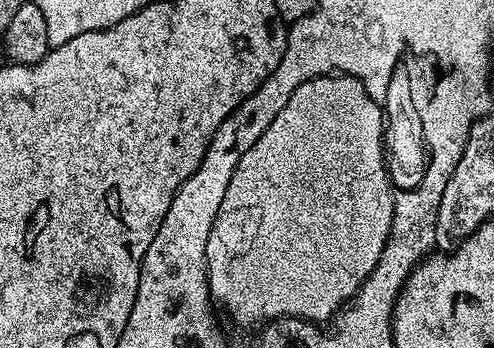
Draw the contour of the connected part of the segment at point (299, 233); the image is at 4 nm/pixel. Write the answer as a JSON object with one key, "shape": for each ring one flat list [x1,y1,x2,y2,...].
{"shape":[[324,75,301,83,301,87,289,95,289,103,277,111,277,119,265,127,261,139,257,139,257,143,253,143,253,147,241,155,241,163,237,163,233,175,227,181,225,199,221,199,221,211,217,211,217,219,207,240,207,282,211,288,212,302,220,310,223,308,237,324,259,327,285,317,297,317,312,323,330,322,344,308,345,303,354,298,373,267,377,267,393,227,396,192,391,187,385,160,385,109,371,98,367,88,356,77,346,75]]}

